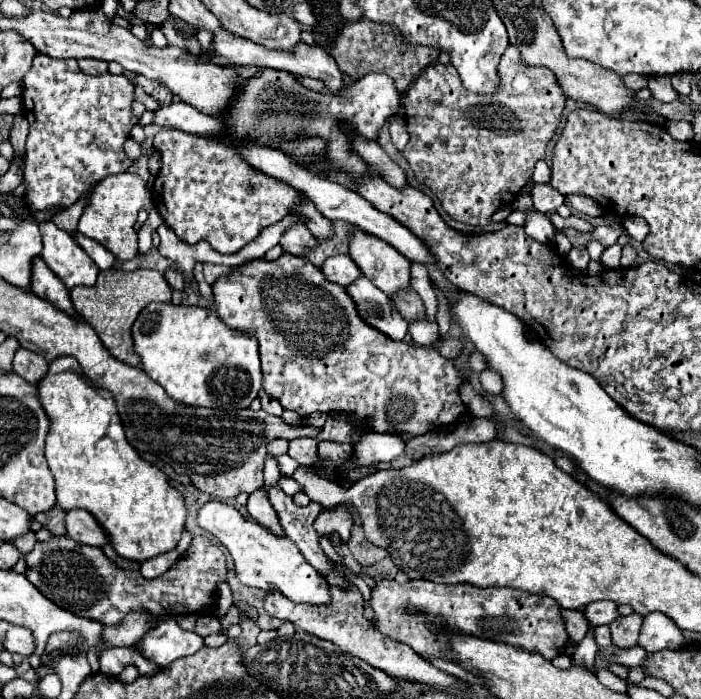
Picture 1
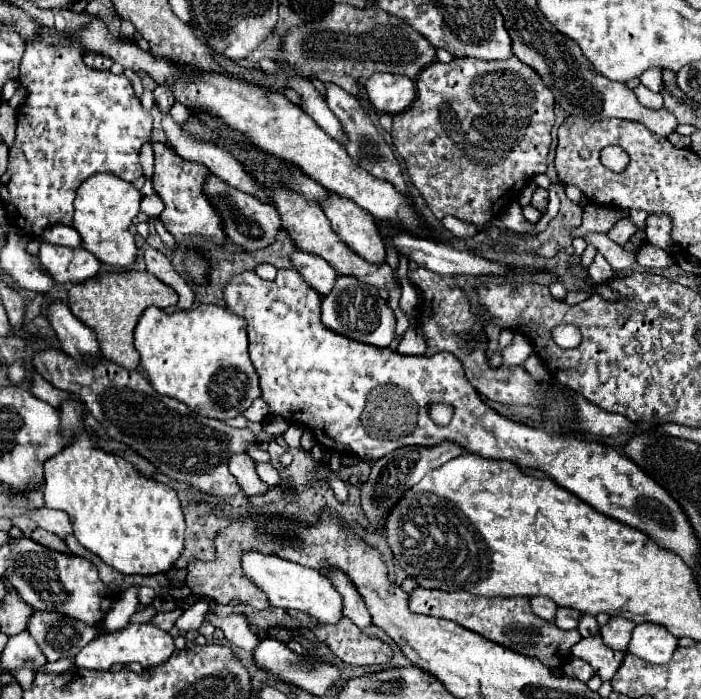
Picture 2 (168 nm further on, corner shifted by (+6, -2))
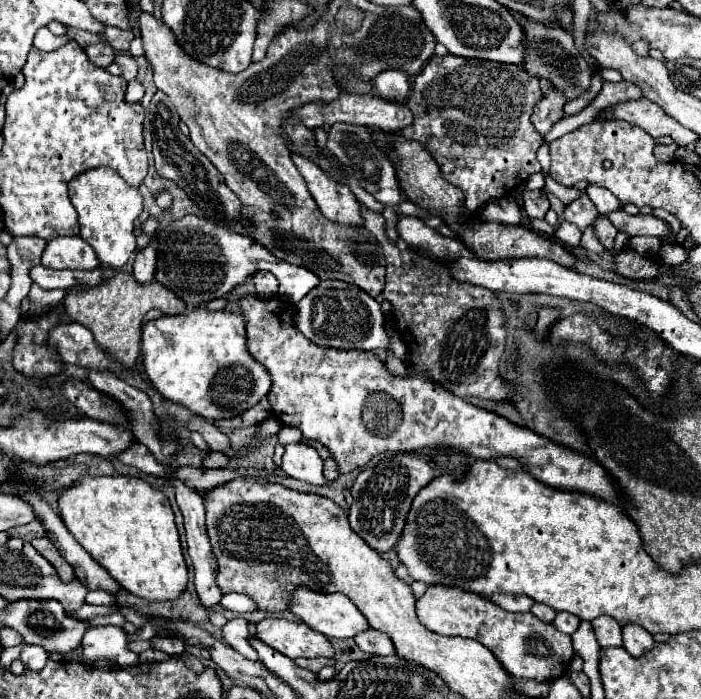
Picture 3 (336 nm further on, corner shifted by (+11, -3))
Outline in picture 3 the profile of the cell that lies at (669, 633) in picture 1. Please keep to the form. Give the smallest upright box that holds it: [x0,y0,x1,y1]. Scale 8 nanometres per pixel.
[622,626,656,658]

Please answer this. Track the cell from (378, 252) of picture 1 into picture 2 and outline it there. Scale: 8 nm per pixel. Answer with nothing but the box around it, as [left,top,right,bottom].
[321,191,385,263]

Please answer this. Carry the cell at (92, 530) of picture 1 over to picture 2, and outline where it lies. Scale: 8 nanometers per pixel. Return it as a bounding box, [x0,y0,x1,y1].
[29,507,71,537]

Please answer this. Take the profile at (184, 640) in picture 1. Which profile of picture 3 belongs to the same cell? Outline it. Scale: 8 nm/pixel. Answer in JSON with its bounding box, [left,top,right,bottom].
[82,626,134,668]

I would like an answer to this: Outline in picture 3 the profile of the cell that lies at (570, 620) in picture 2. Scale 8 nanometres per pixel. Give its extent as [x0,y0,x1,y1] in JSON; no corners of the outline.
[532,604,556,624]

